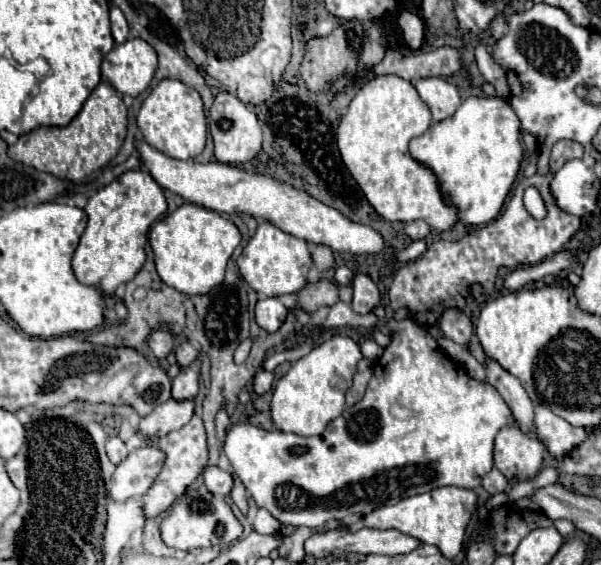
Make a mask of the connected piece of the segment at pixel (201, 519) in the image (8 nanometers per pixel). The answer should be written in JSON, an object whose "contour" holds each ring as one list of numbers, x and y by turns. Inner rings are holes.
{"contour":[[203,485,199,489,189,489,185,495,181,495,173,507,169,509,167,517,159,523,159,535,161,541,175,549,197,549,197,547,215,547,215,545,229,545,237,541,243,533,241,523,231,513,231,507,227,505,223,495,209,493]]}

